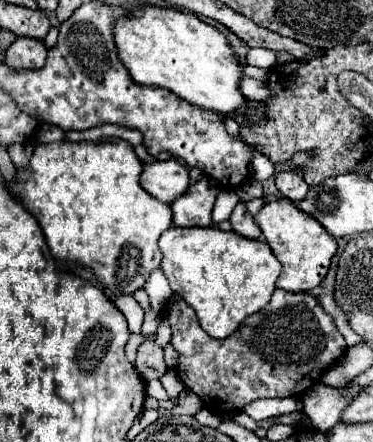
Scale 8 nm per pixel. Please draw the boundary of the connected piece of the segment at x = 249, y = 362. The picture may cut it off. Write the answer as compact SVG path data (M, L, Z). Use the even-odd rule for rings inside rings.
M275 290L271 296L271 302L265 306L265 312L259 310L259 312L251 314L239 326L239 334L235 330L235 334L231 334L229 338L223 338L223 340L211 338L199 326L195 312L191 310L191 306L187 306L187 302L183 298L177 298L171 304L167 304L167 318L169 318L171 330L173 330L171 344L179 352L179 364L175 368L179 380L203 400L203 408L211 410L217 416L223 416L229 412L239 412L239 410L243 410L245 404L259 400L259 398L277 398L277 396L285 398L285 396L293 396L293 392L309 390L313 386L313 382L317 382L327 372L327 368L337 358L341 358L341 354L347 350L345 338L337 330L333 318L319 306L319 302L311 294L305 294L305 292L293 294L293 292L285 292L285 290ZM261 384L265 386L265 390L269 394L261 394Z

